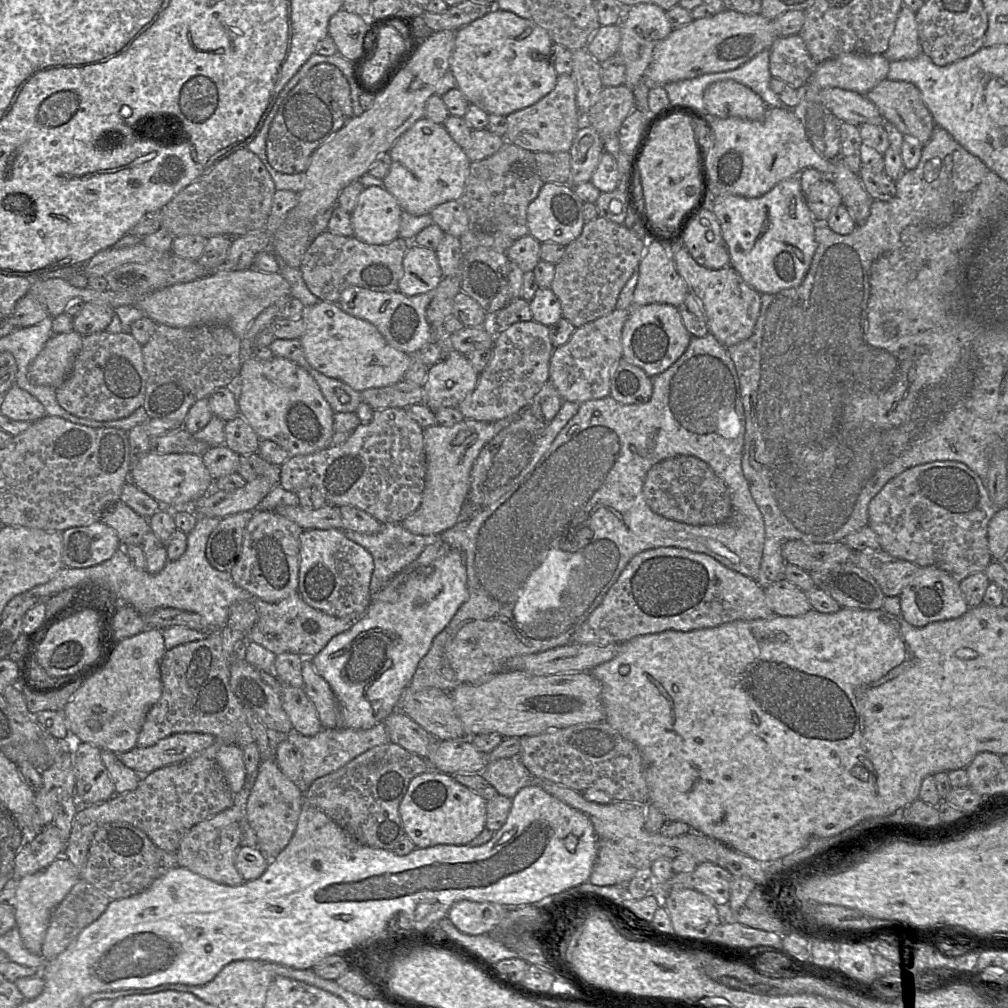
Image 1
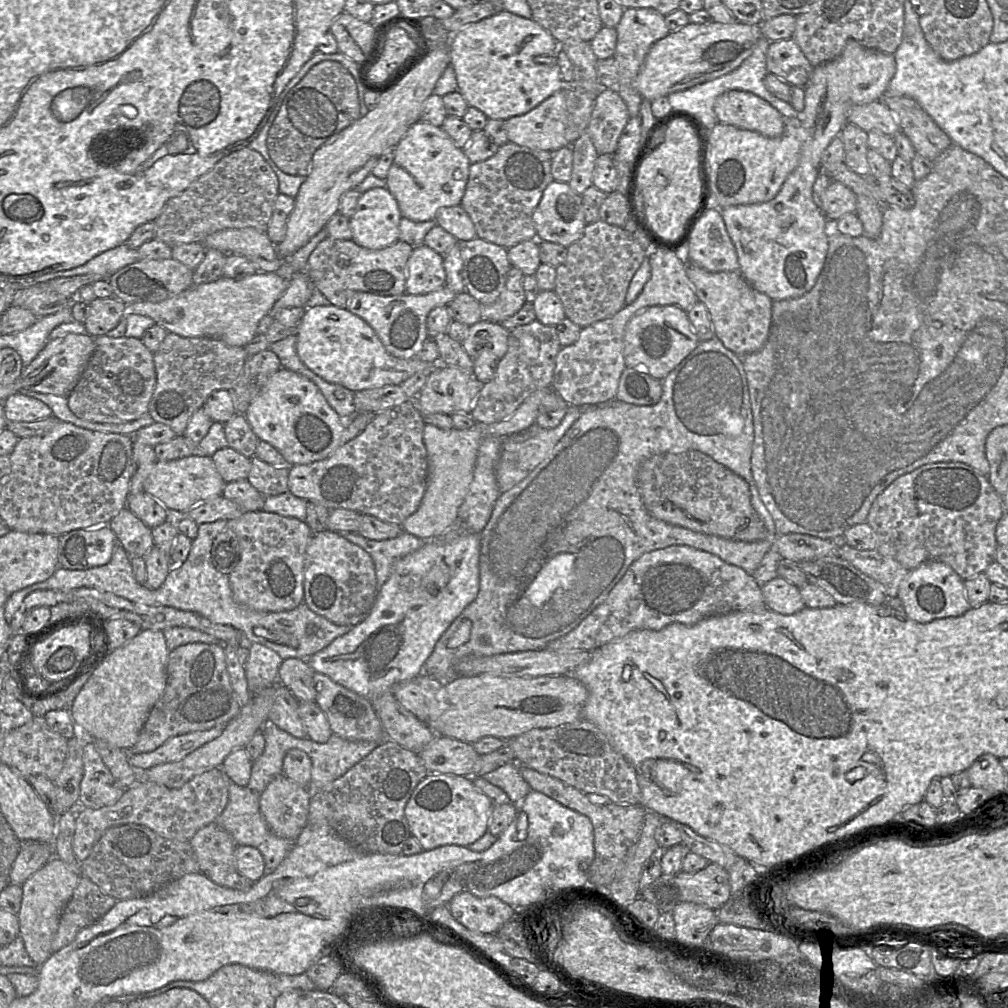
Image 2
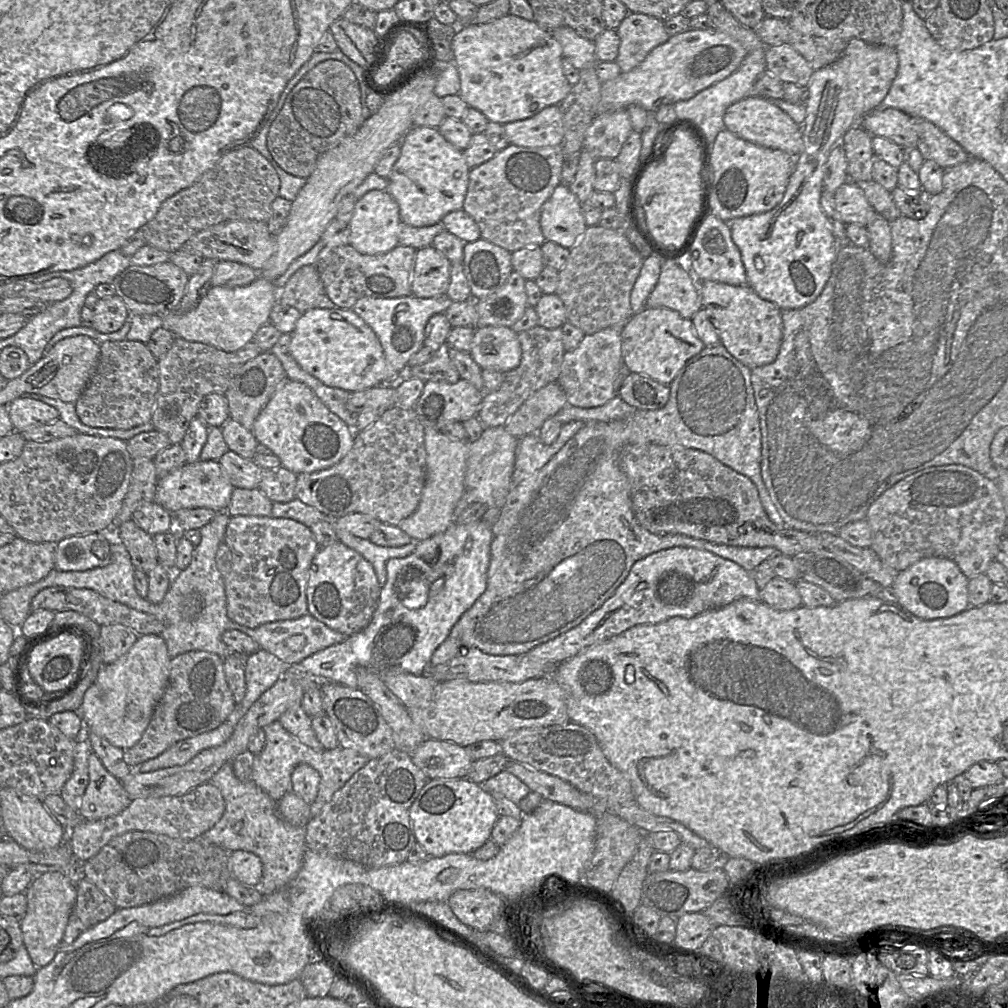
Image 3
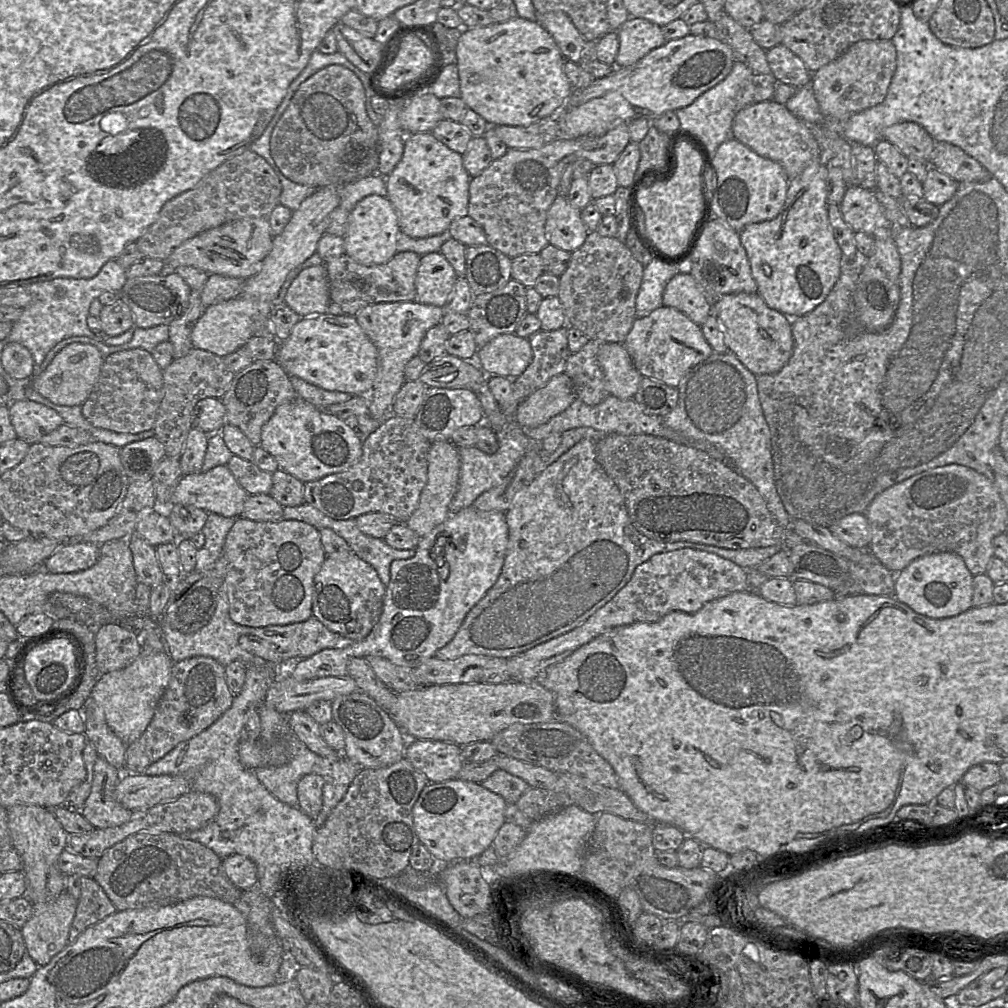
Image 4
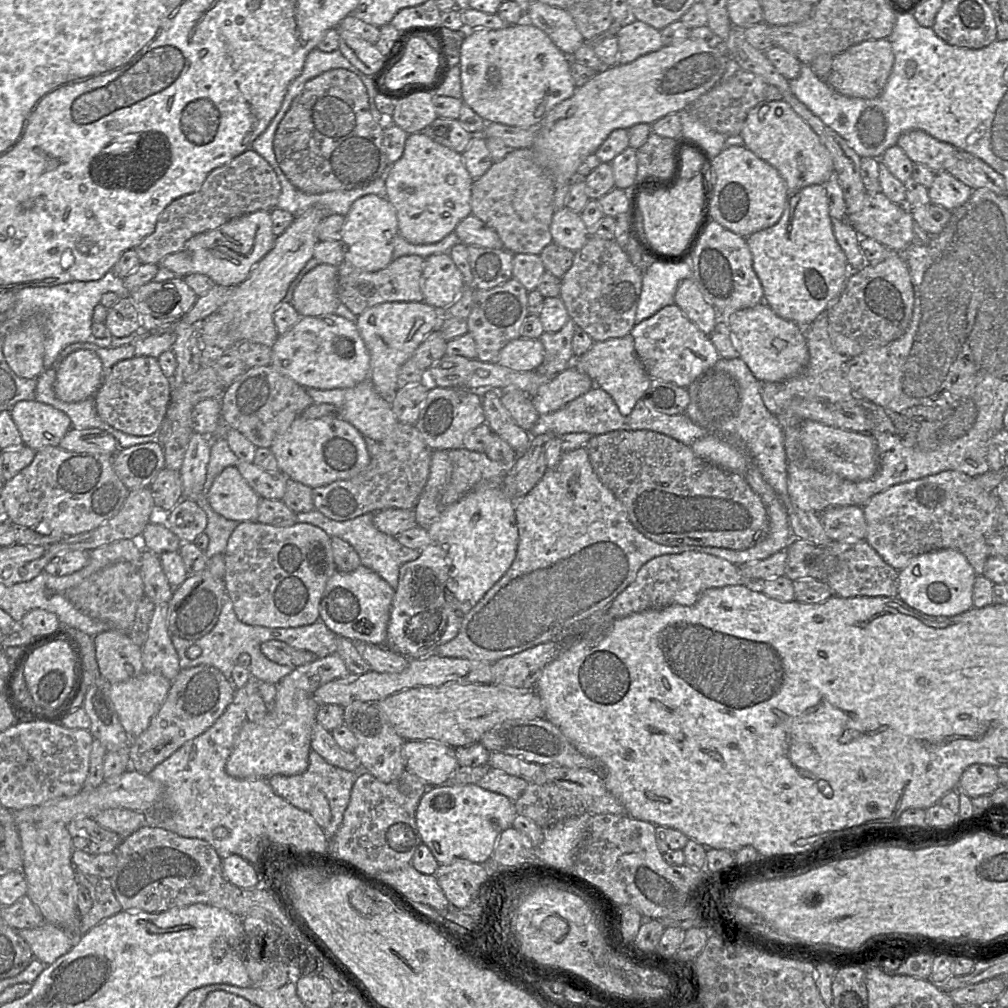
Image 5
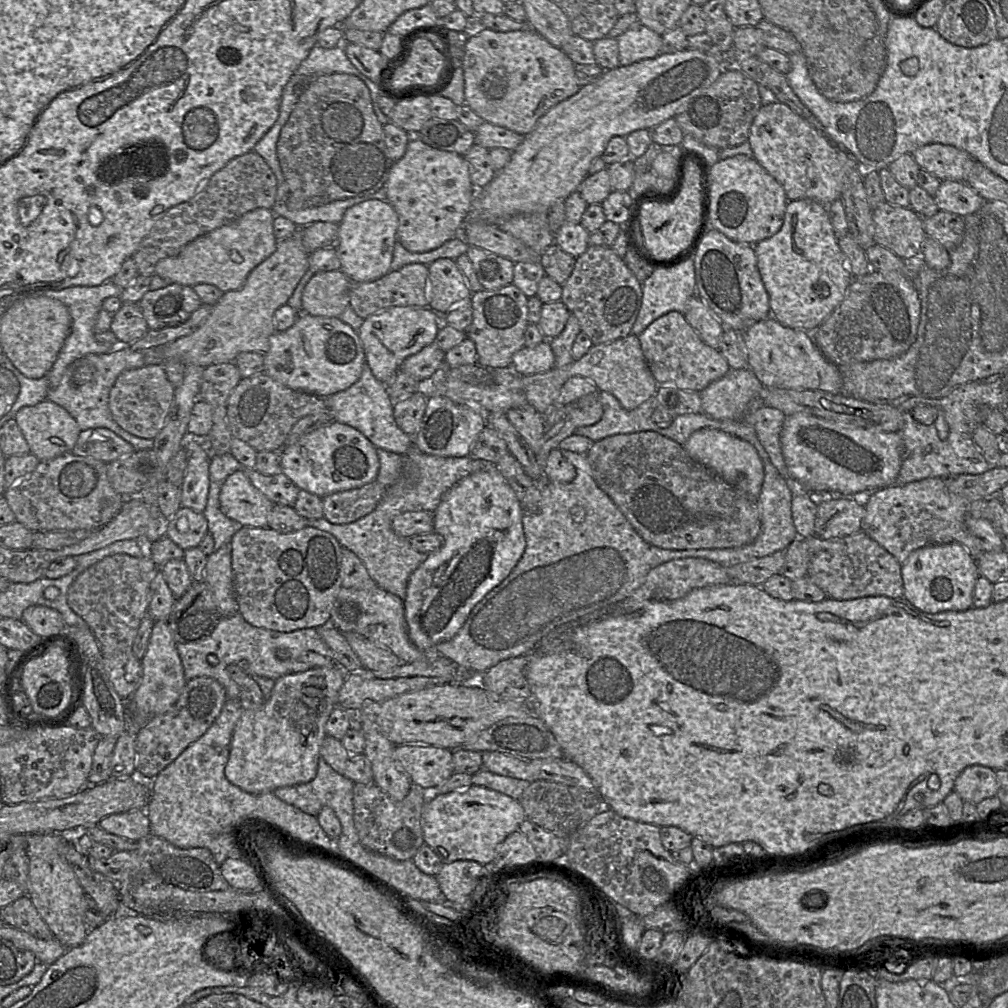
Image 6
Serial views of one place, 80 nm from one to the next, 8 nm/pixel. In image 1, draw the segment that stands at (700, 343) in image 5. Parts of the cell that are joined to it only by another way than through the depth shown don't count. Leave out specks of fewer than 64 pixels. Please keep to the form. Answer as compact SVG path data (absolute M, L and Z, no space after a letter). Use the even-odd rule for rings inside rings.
M661 303L631 306L631 312L622 329L622 358L640 367L648 376L656 376L682 356L691 337L677 307Z

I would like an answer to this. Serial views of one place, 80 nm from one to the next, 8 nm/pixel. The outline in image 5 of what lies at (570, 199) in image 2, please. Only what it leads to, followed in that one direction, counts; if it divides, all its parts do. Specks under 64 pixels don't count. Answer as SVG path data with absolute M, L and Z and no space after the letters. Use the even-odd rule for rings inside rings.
M567 206L554 212L550 224L552 243L573 252L581 249L591 235L579 213Z

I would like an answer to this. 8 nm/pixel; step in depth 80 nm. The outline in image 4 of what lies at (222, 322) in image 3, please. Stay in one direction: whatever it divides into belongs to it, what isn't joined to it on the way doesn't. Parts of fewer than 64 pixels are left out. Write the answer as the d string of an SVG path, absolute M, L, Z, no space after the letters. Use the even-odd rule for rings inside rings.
M240 296L205 308L191 333L193 346L221 357L234 352L252 337L254 314L256 302L251 298Z

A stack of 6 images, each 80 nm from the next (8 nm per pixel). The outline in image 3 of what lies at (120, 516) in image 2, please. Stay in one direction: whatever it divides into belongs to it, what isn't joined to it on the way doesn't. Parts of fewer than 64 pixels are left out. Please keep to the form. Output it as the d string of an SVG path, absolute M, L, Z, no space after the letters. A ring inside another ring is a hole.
M131 519L118 527L119 537L131 557L134 569L148 573L159 563L153 536L139 528Z

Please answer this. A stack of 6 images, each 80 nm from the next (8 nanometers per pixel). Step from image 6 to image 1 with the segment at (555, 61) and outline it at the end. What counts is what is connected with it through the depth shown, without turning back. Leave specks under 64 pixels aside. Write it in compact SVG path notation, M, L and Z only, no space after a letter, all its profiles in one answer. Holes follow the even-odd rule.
M493 7L483 17L456 31L450 71L457 81L457 87L470 104L489 115L507 116L535 104L555 88L558 75L553 65L553 48L554 43L547 31L531 18L524 19L513 12Z

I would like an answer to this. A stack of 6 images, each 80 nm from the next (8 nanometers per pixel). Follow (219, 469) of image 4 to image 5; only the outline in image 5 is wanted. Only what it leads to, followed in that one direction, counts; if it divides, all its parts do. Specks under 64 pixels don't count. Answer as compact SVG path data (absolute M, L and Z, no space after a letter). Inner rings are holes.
M235 466L226 467L215 478L206 498L212 509L228 520L257 521L261 497Z

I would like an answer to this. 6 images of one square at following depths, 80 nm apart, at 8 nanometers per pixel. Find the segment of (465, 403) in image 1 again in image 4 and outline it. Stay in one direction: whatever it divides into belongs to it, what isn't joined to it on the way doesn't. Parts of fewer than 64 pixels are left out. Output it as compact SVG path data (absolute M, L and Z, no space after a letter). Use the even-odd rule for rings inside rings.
M565 325L553 331L540 329L527 338L533 357L526 370L512 378L515 406L519 406L533 392L544 387L552 377L564 373L571 354L568 349L567 327Z

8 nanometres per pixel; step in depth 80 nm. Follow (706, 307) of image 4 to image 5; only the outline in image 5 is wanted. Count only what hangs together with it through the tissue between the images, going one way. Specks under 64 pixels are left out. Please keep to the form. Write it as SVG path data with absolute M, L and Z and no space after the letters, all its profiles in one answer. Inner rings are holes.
M686 278L679 283L674 304L706 335L709 336L714 330L719 313L705 299L693 278Z

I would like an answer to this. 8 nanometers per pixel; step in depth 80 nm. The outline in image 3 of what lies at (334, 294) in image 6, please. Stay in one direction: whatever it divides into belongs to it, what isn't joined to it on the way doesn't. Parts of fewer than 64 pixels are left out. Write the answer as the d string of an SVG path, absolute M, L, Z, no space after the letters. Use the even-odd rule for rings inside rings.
M307 265L298 269L285 286L279 289L277 302L304 313L317 308L323 294L324 287L318 270L315 265Z

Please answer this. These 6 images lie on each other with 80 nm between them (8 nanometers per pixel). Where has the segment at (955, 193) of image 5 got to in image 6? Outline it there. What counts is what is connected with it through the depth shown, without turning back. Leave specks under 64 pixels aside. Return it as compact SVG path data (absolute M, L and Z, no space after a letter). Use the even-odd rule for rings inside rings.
M954 180L942 181L933 198L939 210L961 217L974 213L986 201L966 182Z

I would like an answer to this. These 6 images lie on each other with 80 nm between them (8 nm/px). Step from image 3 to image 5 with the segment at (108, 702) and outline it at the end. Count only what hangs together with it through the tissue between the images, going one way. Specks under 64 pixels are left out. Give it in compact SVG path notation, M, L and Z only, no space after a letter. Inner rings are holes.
M143 672L126 682L111 684L110 699L130 739L137 738L148 728L170 687L170 680L150 672Z

